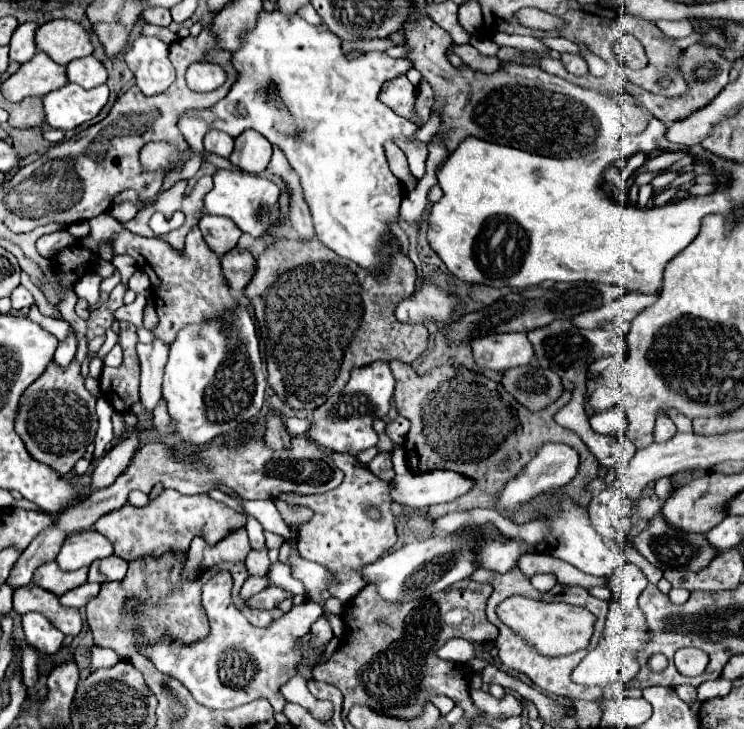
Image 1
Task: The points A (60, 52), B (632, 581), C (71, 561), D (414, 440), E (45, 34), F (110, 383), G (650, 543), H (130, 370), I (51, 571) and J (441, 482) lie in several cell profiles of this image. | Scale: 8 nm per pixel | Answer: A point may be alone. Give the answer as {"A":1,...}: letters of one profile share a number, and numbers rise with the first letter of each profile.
{"A":1,"B":2,"C":3,"D":4,"E":1,"F":5,"G":6,"H":5,"I":7,"J":8}

